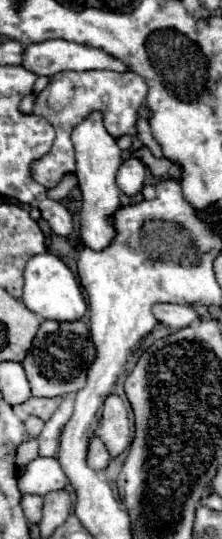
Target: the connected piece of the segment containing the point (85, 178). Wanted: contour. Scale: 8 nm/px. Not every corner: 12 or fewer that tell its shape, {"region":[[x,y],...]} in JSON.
{"region":[[100,112],[74,128],[80,238],[102,252],[116,236],[122,150]]}

